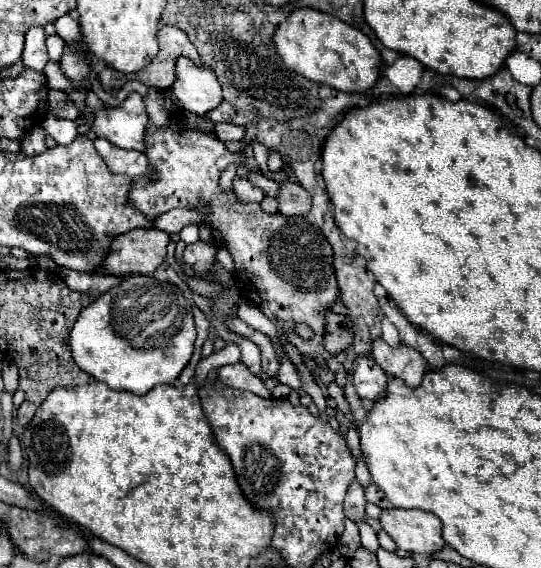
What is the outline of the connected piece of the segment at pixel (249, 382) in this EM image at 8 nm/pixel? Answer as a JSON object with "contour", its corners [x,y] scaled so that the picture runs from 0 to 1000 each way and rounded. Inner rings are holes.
{"contour":[[[438,637],[438,641],[427,641],[427,644],[412,644],[401,651],[405,658],[405,669],[434,687],[460,687],[460,690],[471,690],[479,697],[490,697],[490,701],[501,701],[501,690],[490,683],[490,676],[482,673],[482,665],[468,662],[457,644],[449,637]]]}

